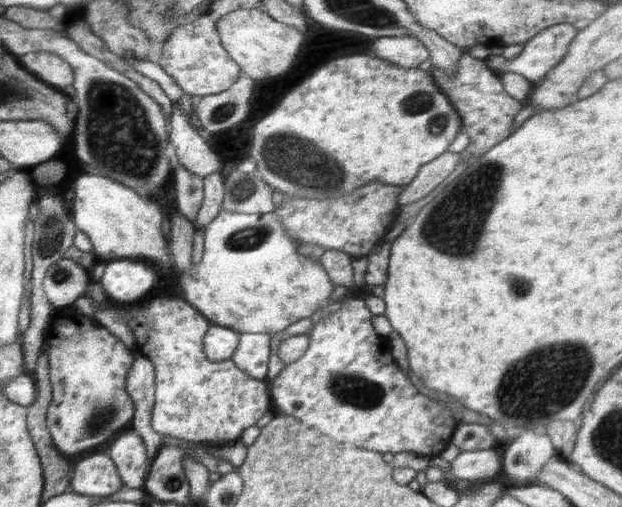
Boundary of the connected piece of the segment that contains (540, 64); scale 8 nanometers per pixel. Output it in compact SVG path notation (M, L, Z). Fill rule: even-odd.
M569 23L553 25L526 41L524 49L513 60L506 60L502 55L488 56L487 67L500 74L519 73L535 83L543 81L547 73L567 56L577 32Z

